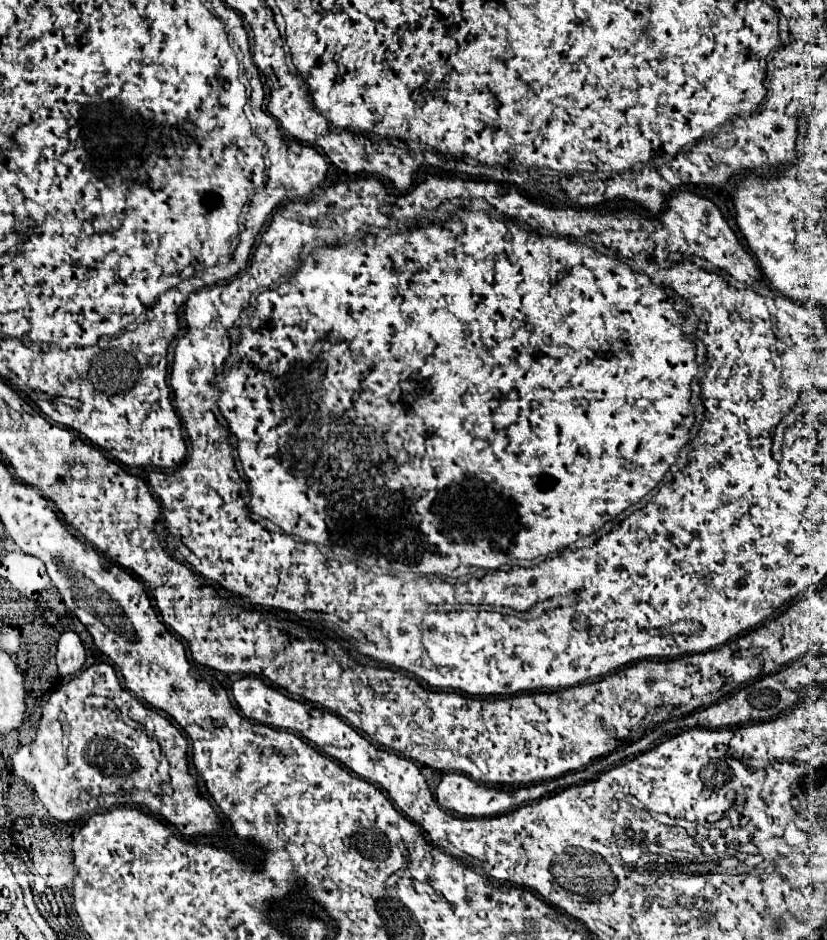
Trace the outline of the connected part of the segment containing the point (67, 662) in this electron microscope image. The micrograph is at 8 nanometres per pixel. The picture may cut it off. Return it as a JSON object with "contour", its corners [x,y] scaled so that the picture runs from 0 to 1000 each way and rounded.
{"contour":[[[81,671],[74,676],[69,684],[69,712],[74,720],[86,720],[93,718],[103,705],[103,688],[96,680],[93,673]]]}

